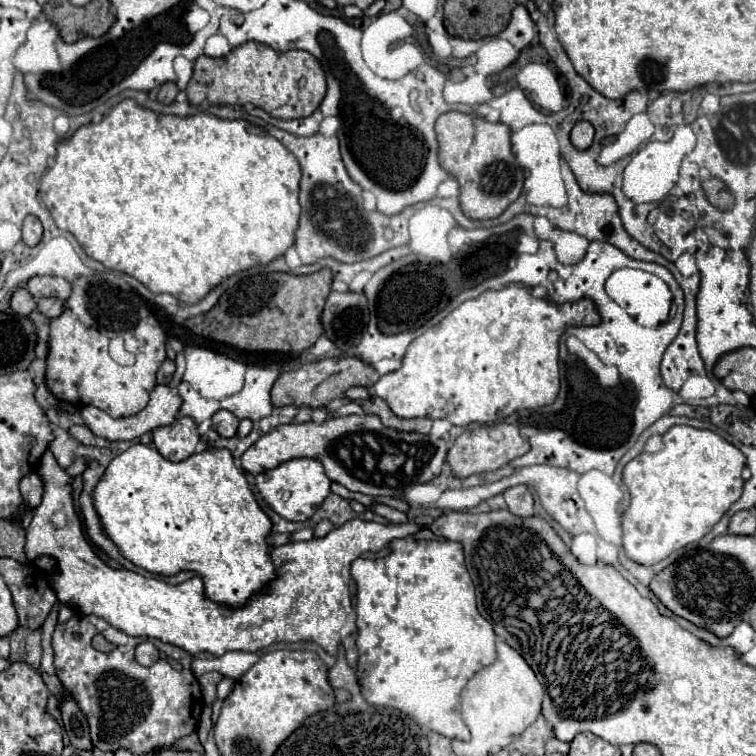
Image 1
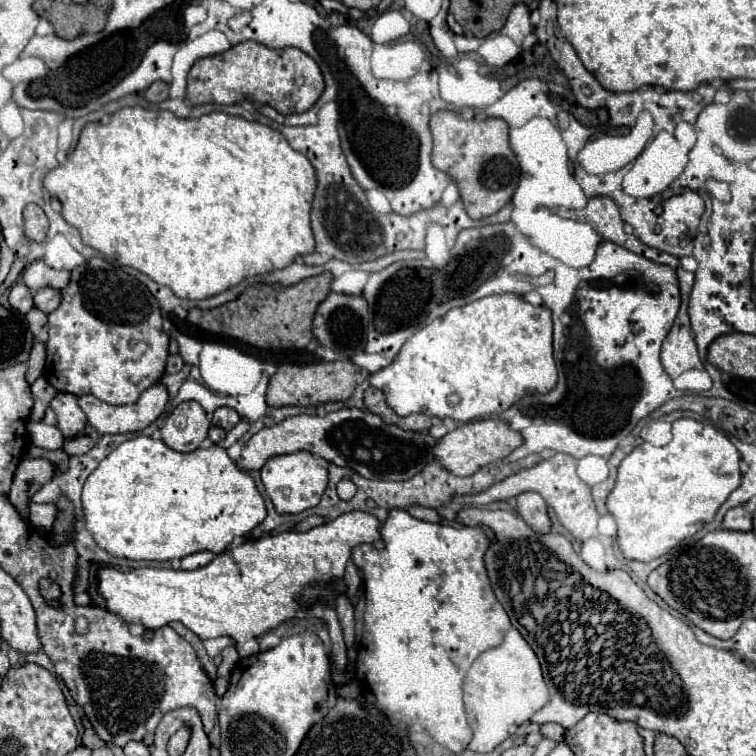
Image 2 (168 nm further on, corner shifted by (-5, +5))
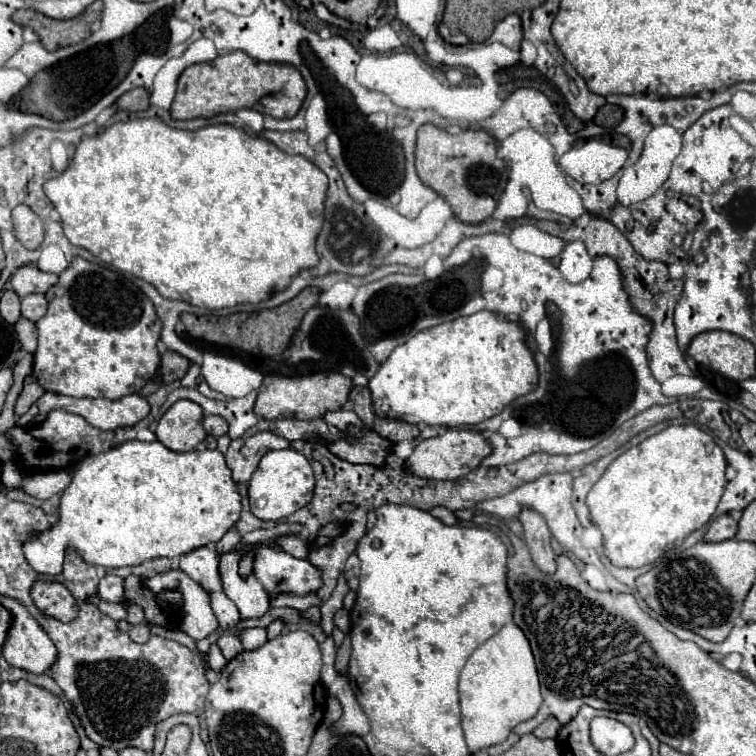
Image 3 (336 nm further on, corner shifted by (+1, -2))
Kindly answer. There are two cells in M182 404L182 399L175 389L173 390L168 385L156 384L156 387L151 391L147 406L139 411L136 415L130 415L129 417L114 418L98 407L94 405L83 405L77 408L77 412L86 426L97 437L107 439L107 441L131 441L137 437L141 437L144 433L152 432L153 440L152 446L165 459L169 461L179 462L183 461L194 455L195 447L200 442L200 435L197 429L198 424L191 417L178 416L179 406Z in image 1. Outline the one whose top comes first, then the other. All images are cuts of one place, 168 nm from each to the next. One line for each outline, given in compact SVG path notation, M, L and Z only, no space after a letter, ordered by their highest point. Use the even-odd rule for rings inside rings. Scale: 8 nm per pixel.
M156 384L156 387L151 391L147 406L139 411L136 415L130 415L129 417L114 418L98 407L94 405L83 405L77 408L77 412L81 417L86 426L95 434L97 437L107 439L107 441L131 441L137 437L141 437L144 433L152 432L157 427L163 427L171 425L172 421L179 414L179 406L182 404L182 399L175 389L173 390L168 385Z
M178 416L171 425L157 427L152 431L152 446L165 459L179 462L194 455L200 442L198 424L191 417Z

